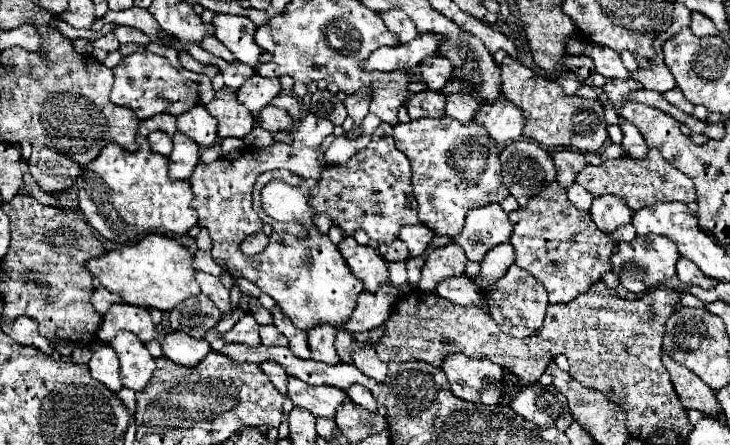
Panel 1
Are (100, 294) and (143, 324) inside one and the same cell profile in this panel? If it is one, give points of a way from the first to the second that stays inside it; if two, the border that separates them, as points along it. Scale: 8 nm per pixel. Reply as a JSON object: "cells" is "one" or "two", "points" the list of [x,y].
{"cells":"two","points":[[103,316],[105,315],[105,313],[107,313],[107,311],[109,311],[109,309],[115,303],[122,302]]}

